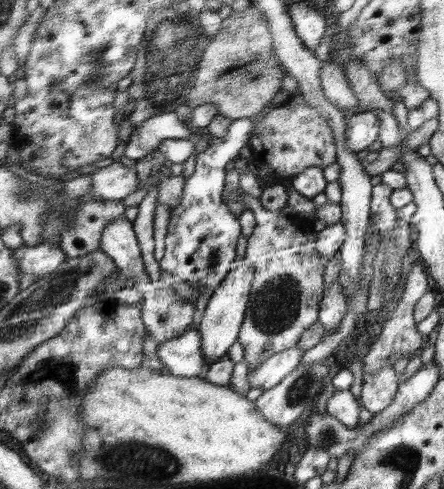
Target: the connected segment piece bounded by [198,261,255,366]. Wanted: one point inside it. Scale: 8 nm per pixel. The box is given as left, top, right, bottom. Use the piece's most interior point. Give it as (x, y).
(222, 322)

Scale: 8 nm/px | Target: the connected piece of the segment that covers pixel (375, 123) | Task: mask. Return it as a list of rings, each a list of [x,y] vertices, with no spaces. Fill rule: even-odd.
[[[361,110],[359,113],[349,115],[346,125],[346,146],[352,152],[368,149],[376,142],[380,130],[380,119],[374,111]]]

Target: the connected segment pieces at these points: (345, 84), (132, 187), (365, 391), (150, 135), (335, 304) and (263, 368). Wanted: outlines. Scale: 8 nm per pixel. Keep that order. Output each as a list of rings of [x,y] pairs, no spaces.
[[[329,60],[320,70],[320,79],[324,96],[334,106],[340,110],[354,110],[359,106],[342,67]]]
[[[118,160],[89,174],[89,178],[88,193],[98,199],[103,198],[104,201],[122,201],[139,189],[136,169],[126,167]]]
[[[385,366],[374,374],[363,374],[360,402],[372,415],[380,414],[394,401],[401,383],[400,376],[396,375],[392,366]]]
[[[175,112],[152,116],[131,132],[123,154],[138,161],[157,149],[163,140],[188,141],[191,133],[192,129],[184,126]]]
[[[338,281],[325,290],[322,301],[320,302],[318,322],[326,331],[326,336],[336,334],[336,330],[342,326],[344,316],[348,314],[348,293],[342,292],[342,286]]]
[[[296,347],[269,356],[256,370],[248,373],[249,386],[264,391],[274,388],[301,363],[302,357],[303,352]]]

